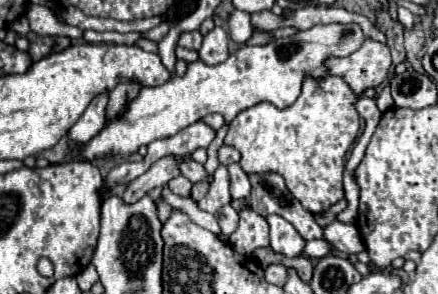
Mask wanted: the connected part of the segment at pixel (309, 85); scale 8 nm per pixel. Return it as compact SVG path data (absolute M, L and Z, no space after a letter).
M329 76L323 80L305 78L303 92L297 102L285 110L277 110L269 102L261 102L253 108L247 108L235 116L229 124L229 132L225 136L225 146L233 146L241 152L241 168L247 174L265 174L279 172L285 178L289 192L313 214L327 210L331 204L343 198L343 170L345 170L345 154L355 142L359 134L359 114L355 112L357 96L351 92L345 80L339 76Z

